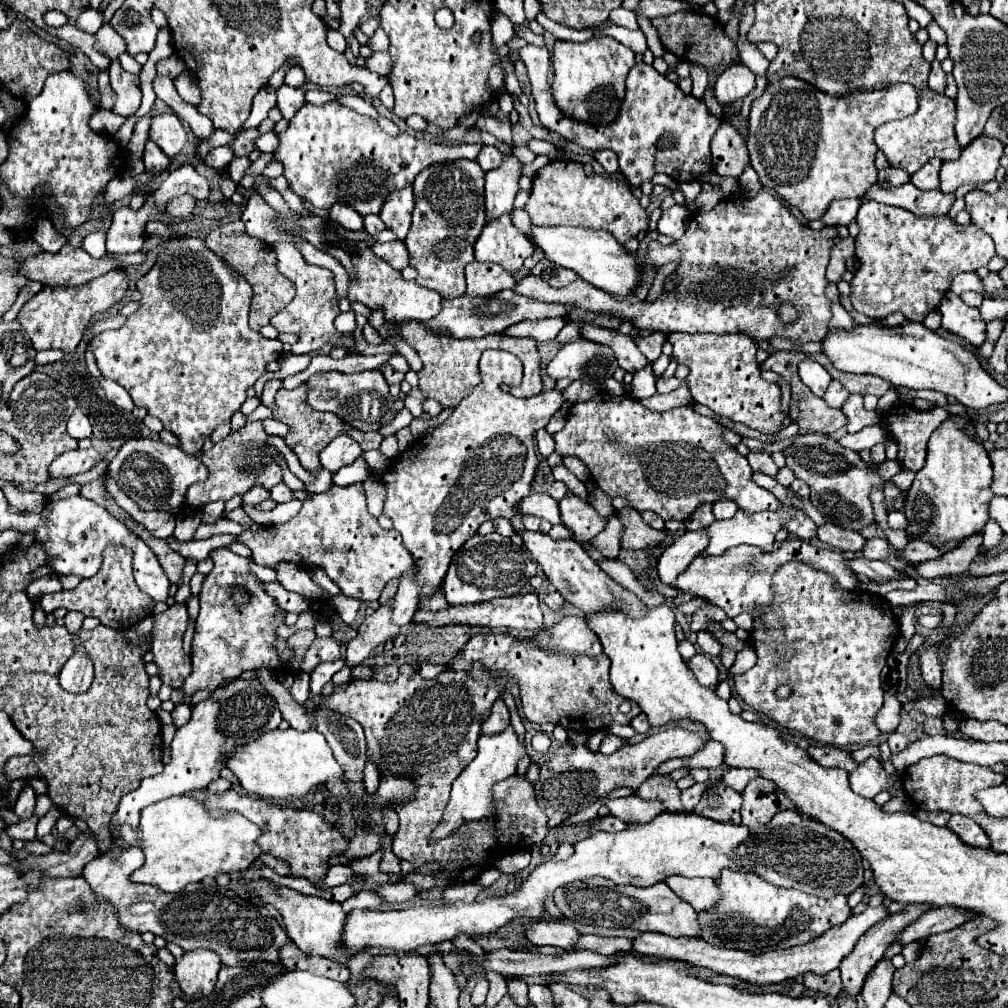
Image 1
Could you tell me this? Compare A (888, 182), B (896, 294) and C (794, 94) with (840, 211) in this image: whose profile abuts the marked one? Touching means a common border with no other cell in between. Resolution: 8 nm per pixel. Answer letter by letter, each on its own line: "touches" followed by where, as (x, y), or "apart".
A: apart
B: touches (857, 210)
C: touches (838, 199)

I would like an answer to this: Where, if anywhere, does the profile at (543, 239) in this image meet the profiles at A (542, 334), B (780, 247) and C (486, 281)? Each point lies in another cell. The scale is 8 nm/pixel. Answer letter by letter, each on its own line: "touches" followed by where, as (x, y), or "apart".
A: apart
B: touches (599, 288)
C: apart

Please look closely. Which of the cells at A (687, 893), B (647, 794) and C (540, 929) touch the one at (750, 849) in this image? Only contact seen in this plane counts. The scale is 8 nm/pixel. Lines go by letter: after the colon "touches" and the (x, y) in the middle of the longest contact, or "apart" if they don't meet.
A: touches (692, 877)
B: touches (675, 812)
C: touches (536, 919)

